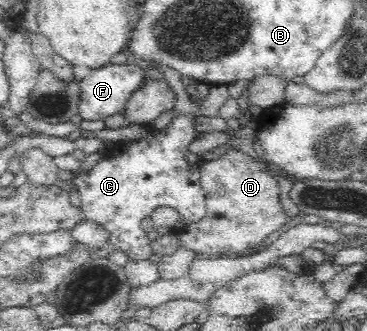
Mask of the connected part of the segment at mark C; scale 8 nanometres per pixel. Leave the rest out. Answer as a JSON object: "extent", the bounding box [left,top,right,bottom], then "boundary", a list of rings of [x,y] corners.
{"extent":[66,117,205,261],"boundary":[[[176,117],[162,133],[153,135],[149,140],[125,145],[113,157],[103,158],[87,172],[75,175],[66,183],[67,191],[72,188],[79,195],[81,205],[78,208],[84,219],[103,225],[111,234],[103,249],[89,251],[90,261],[109,259],[113,251],[124,253],[131,261],[148,260],[152,254],[150,240],[139,230],[139,225],[156,207],[169,206],[177,211],[180,222],[174,229],[176,233],[205,217],[205,194],[200,186],[199,163],[187,164],[183,159],[189,145],[199,137],[193,131],[195,118]]]}

